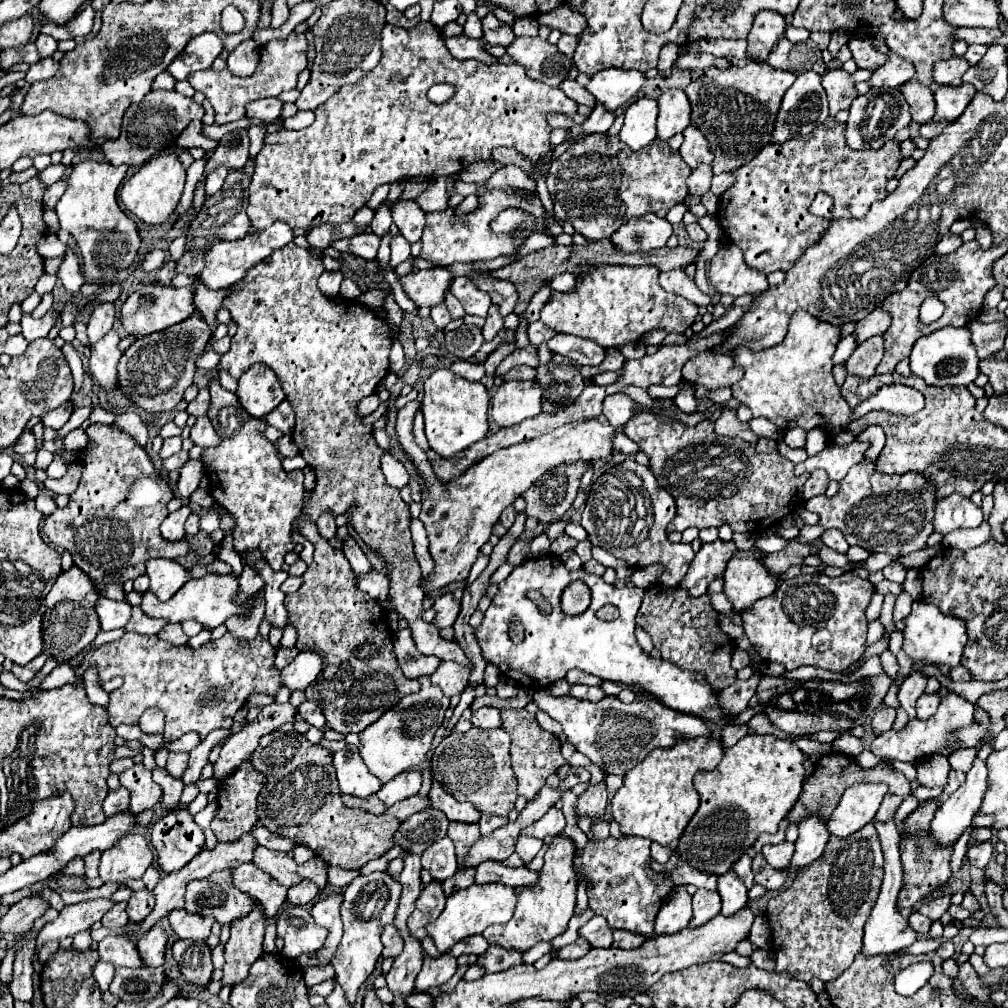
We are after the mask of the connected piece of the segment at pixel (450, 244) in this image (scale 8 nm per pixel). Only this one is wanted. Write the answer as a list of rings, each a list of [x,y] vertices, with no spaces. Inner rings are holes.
[[[482,184],[478,186],[478,202],[480,206],[466,214],[466,216],[456,216],[456,208],[448,206],[444,212],[428,212],[426,214],[426,228],[422,234],[422,252],[420,258],[432,262],[434,266],[450,266],[450,262],[476,262],[476,260],[490,260],[498,256],[512,256],[516,254],[518,246],[522,244],[524,238],[528,238],[534,232],[544,232],[546,230],[546,218],[544,218],[544,206],[540,202],[538,192],[530,190],[516,190],[516,188],[484,188]],[[504,208],[520,208],[524,212],[530,212],[534,216],[534,226],[516,232],[516,234],[494,234],[490,228],[490,222],[504,210]]]

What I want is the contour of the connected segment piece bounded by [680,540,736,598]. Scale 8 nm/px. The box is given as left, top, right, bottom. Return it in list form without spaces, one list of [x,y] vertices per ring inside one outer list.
[[[716,540],[712,544],[702,544],[680,586],[688,590],[688,594],[694,598],[706,594],[708,584],[724,572],[726,562],[730,560],[730,556],[734,556],[734,552],[736,552],[734,542]]]

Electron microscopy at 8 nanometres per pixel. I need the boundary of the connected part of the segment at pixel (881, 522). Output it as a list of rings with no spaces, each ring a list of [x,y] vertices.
[[[860,462],[850,468],[848,476],[840,482],[836,496],[810,498],[804,506],[820,516],[816,526],[800,528],[794,540],[812,542],[828,528],[840,528],[850,546],[860,546],[868,552],[886,552],[890,556],[904,556],[926,546],[928,536],[934,532],[936,484],[918,472],[888,476],[876,470],[874,462]]]

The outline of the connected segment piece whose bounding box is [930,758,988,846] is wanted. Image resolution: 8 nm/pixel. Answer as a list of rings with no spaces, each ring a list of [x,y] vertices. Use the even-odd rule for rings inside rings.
[[[976,758],[974,766],[966,772],[964,784],[938,808],[932,820],[930,836],[948,846],[954,844],[970,826],[974,814],[980,810],[984,792],[988,790],[986,762]]]

